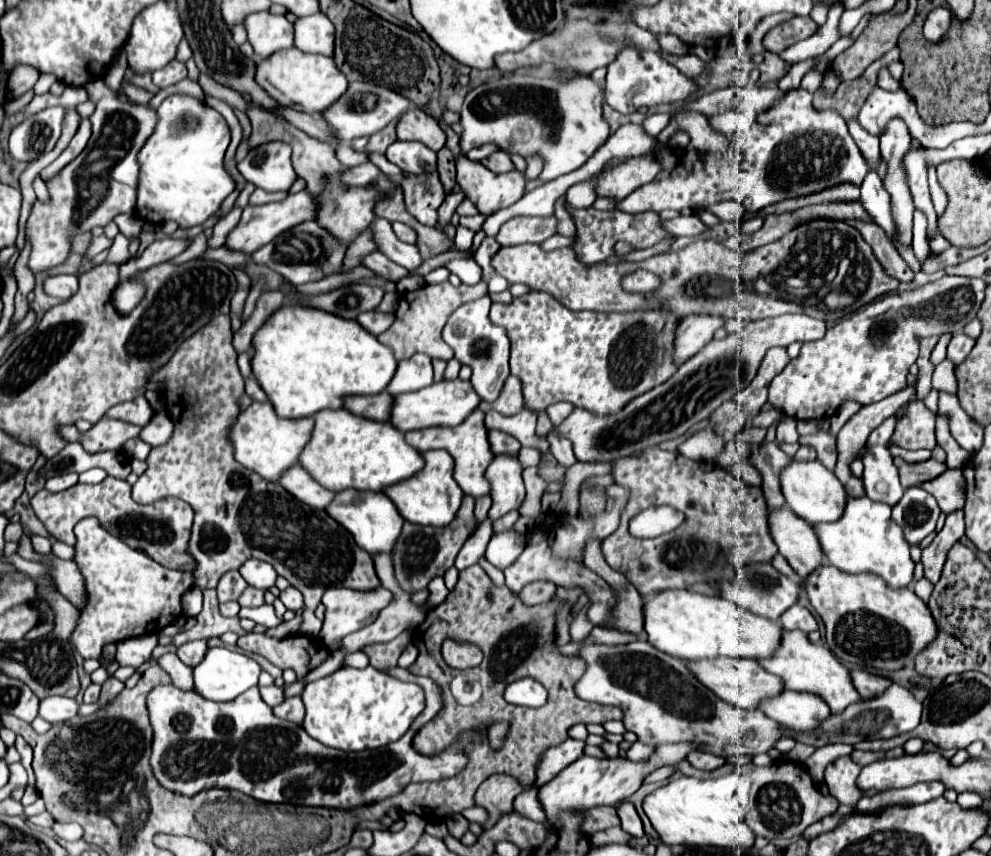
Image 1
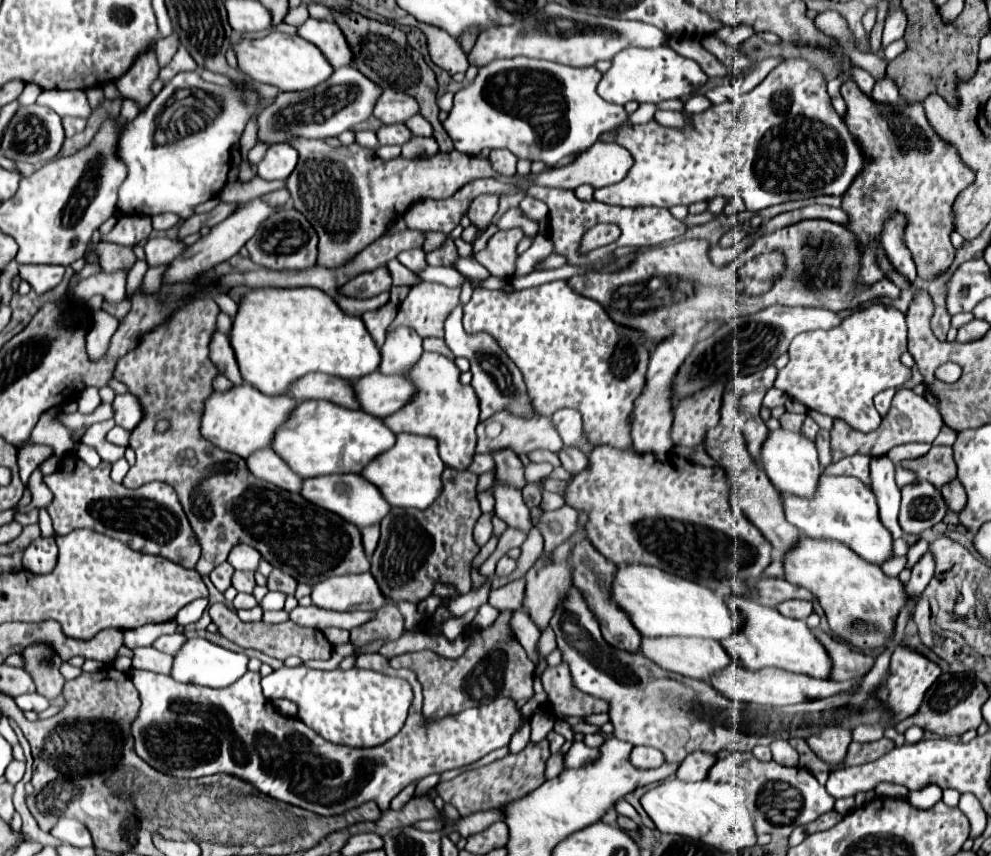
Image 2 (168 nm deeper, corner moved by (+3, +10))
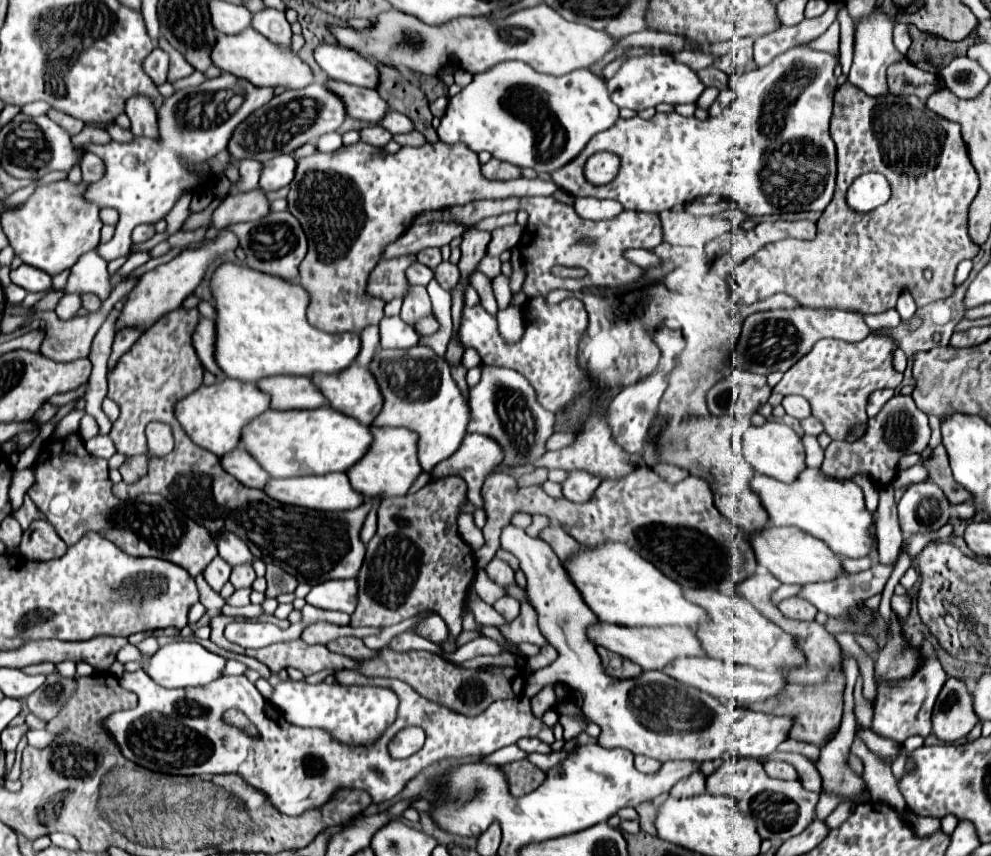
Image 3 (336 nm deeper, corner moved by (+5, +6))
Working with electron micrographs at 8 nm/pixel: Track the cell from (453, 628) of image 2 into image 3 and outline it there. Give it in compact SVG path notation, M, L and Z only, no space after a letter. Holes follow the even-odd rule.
M505 595L505 597L501 597L493 607L495 607L495 611L497 611L499 615L505 617L505 621L513 621L513 619L519 615L519 607L521 607L521 605L519 605L513 597L507 597L507 595Z

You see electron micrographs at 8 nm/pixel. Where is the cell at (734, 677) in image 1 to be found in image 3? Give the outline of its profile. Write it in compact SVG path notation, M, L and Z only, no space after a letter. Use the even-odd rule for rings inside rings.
M597 621L587 629L589 641L593 641L595 647L605 647L611 653L617 653L637 665L641 665L643 671L649 669L661 669L663 665L671 663L677 657L699 657L705 655L695 633L687 627L625 627L625 625L613 625Z

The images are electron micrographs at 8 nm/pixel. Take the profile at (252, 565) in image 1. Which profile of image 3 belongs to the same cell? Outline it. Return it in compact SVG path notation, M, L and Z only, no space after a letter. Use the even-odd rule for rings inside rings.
M221 533L217 537L217 549L219 549L219 557L223 557L233 567L239 563L253 561L251 551L235 533Z

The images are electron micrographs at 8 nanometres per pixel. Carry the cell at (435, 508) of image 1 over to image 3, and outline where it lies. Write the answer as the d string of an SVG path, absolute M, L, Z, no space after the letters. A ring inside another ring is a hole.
M369 425L369 431L373 435L373 443L367 449L365 457L357 461L349 471L349 483L357 493L363 493L363 497L401 497L407 493L407 489L413 485L413 481L421 473L421 465L417 461L417 437L409 429L403 427L375 427Z

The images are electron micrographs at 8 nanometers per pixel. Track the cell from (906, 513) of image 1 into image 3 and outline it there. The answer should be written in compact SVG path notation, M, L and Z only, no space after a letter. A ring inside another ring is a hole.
M931 481L911 485L899 501L899 525L905 537L939 531L949 517L945 493Z

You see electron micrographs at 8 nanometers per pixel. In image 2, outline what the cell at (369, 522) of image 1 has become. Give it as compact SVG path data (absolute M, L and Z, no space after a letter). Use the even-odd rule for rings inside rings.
M345 473L345 477L305 479L305 487L301 489L301 495L307 501L313 501L315 505L321 505L321 507L337 513L339 517L347 519L349 523L357 525L359 529L379 525L383 521L383 517L391 511L391 505L385 501L385 497L379 493L379 489L373 483L369 483L363 475L353 475L353 473Z

